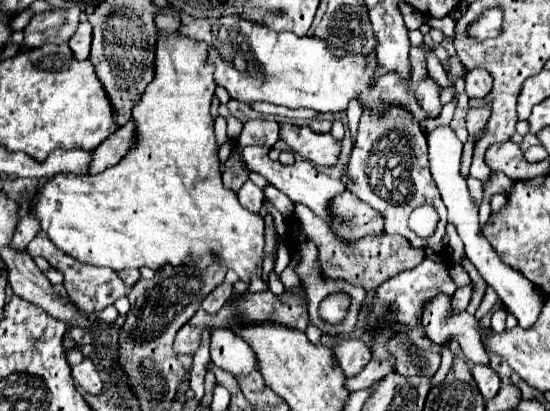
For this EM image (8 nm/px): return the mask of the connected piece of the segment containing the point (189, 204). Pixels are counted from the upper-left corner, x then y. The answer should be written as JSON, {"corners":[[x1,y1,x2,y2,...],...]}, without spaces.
{"corners":[[158,30,154,80,146,86,146,92,142,92,138,104,132,108,132,122,136,126,134,148,130,148,118,164,100,174,56,174,34,194,32,202,36,216,50,240,82,264,106,266,112,270,142,266,160,270,166,264,194,264,206,268,214,264,216,258,226,270,232,268,240,280,248,284,248,292,268,290,268,284,260,276,260,256,264,254,266,244,264,218,246,210,238,202,238,194,222,184,214,118,210,116,214,90,214,64,208,64,206,46,198,40,178,36,178,30]]}

